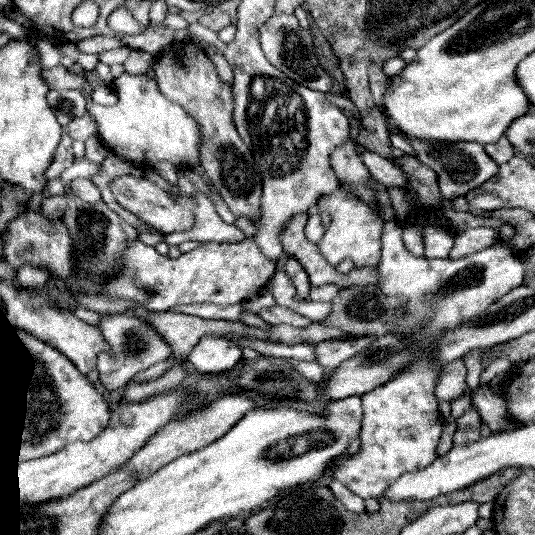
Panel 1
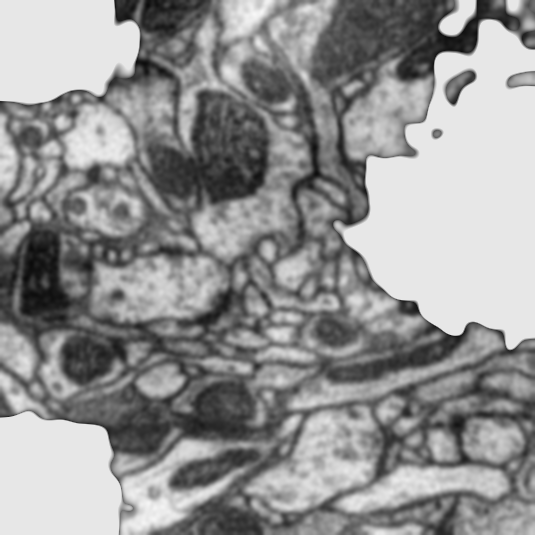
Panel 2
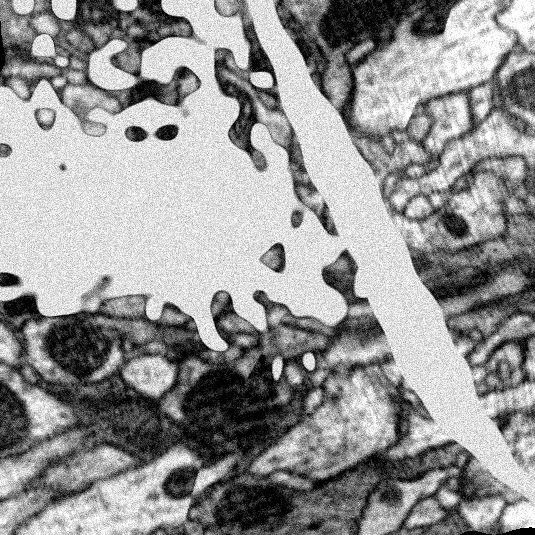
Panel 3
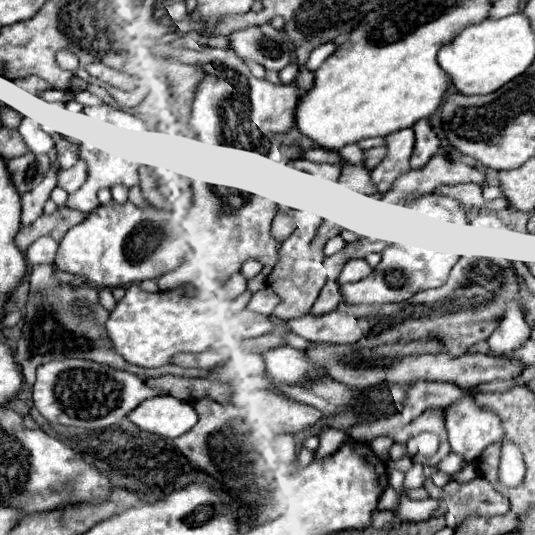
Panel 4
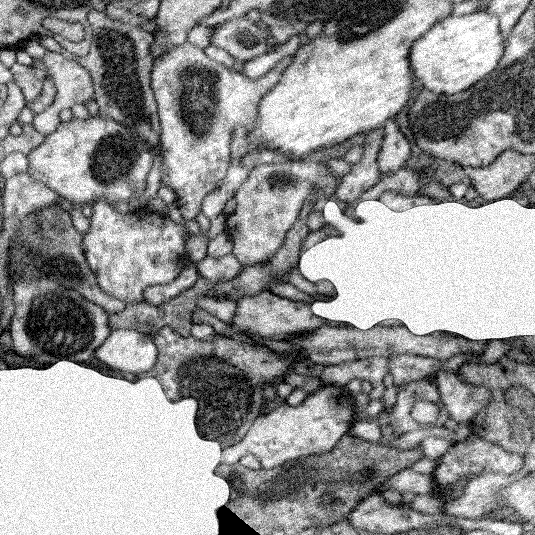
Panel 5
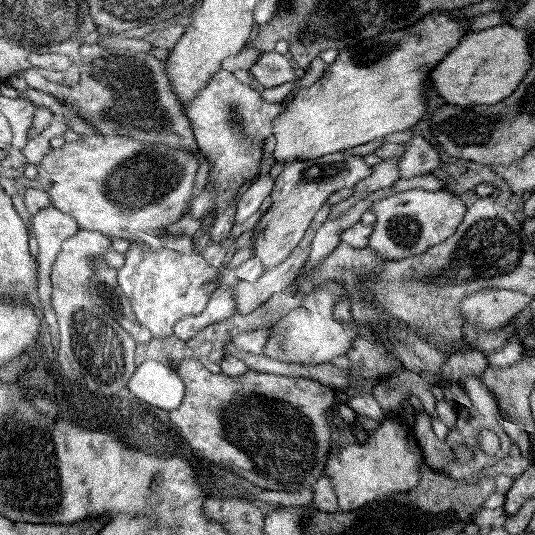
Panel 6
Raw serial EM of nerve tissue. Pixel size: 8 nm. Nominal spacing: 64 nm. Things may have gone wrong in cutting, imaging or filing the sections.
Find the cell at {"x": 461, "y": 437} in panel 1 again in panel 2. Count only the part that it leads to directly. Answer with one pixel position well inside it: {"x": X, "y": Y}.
{"x": 407, "y": 455}

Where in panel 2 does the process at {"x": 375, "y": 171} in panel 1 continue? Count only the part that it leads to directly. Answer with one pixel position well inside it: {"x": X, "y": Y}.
{"x": 336, "y": 193}

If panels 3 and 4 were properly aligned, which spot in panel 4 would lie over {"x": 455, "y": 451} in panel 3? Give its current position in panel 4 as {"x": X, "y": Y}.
{"x": 436, "y": 531}

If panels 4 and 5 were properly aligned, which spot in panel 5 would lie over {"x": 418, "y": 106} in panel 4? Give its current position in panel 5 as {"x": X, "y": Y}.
{"x": 393, "y": 101}

